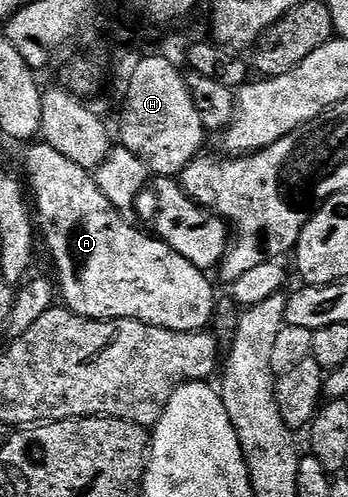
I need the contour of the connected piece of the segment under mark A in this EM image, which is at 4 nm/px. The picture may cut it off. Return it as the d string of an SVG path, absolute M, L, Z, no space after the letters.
M43 140L29 145L27 150L28 155L24 158L24 170L28 173L26 182L30 187L31 197L34 199L35 213L38 215L38 230L39 233L40 230L44 233L44 240L48 244L49 252L52 253L52 262L56 265L57 272L60 273L60 282L58 278L58 294L59 297L60 294L64 297L63 305L67 309L74 311L75 314L83 318L93 318L94 320L133 318L139 322L144 322L148 326L166 328L174 332L208 330L213 325L213 314L216 308L218 292L212 287L212 282L208 279L211 277L205 271L198 269L194 264L190 264L190 260L178 256L178 252L174 252L174 248L170 248L162 239L153 236L151 233L148 233L149 235L143 234L138 227L131 226L128 223L131 221L125 215L119 214L114 208L114 204L110 204L110 200L106 200L106 196L102 196L102 188L98 188L95 177L86 168L74 164L74 160L66 160L66 156L62 156L62 152L54 152L54 148L50 148L48 143Z

